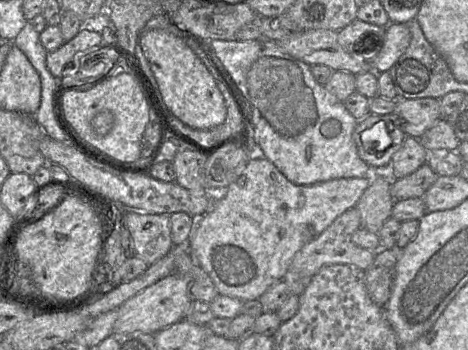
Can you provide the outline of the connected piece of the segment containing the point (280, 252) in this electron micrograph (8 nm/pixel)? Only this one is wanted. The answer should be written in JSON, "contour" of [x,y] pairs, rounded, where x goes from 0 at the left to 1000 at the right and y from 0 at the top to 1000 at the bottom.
{"contour":[[[571,451],[534,454],[515,503],[494,523],[481,557],[459,577],[459,594],[434,617],[419,626],[419,640],[408,660],[404,683],[406,720],[427,763],[451,791],[470,843],[483,843],[517,860],[551,857],[560,840],[581,814],[605,803],[630,726],[656,694],[677,680],[712,631],[748,594],[761,591],[778,546],[788,534],[793,506],[771,509],[722,509],[669,529],[632,529],[618,517],[592,477]]]}

